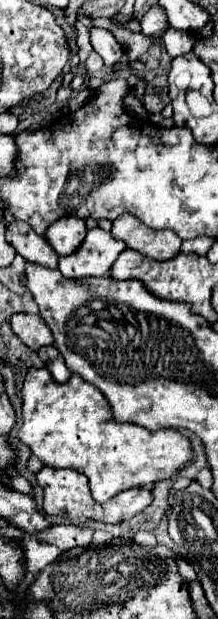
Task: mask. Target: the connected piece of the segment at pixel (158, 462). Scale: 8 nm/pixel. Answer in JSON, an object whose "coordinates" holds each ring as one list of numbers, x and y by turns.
{"coordinates":[[31,368,27,372,23,384,23,428,19,430,19,438,31,448,31,452,43,460,47,466,55,468,73,468,89,478,91,496,97,502,107,502,115,494,137,488,137,486,151,486,161,480,173,478,179,470,183,470,189,462,195,460,191,450,191,442,177,430,159,430,151,432,137,424,119,424,113,420,109,402,101,396,101,392,85,382,81,376,71,376,69,382,59,384,53,380,47,368]]}

